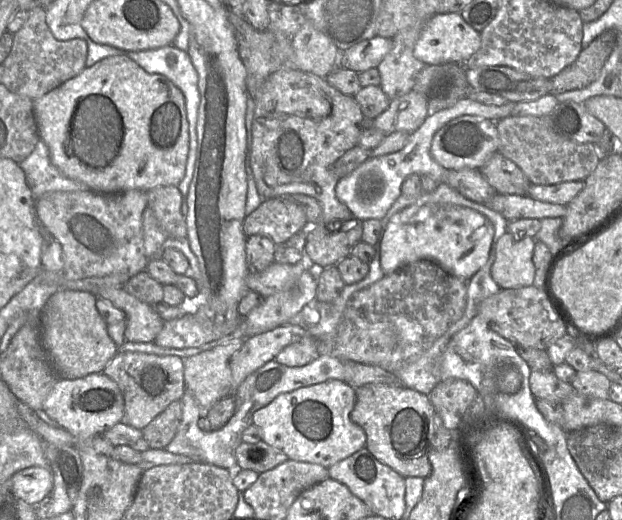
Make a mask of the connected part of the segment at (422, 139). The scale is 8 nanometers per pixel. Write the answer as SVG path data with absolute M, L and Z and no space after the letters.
M465 97L454 106L429 115L418 130L410 134L408 142L401 150L383 156L370 156L349 175L339 179L335 187L337 198L347 206L353 217L360 221L381 220L402 194L402 184L408 176L412 174L426 175L437 182L444 182L448 170L432 158L430 147L434 135L445 124L461 116L478 116L498 122L511 116L514 106L515 103L509 101L501 106L485 105Z

